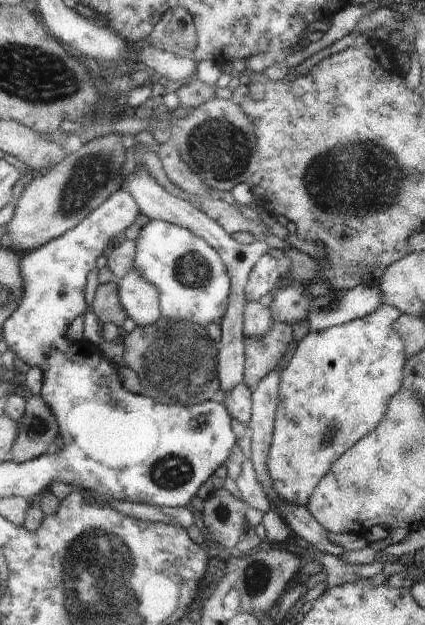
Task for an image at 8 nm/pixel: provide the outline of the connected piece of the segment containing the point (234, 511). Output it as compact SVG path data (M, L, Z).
M221 488L206 499L200 523L208 541L216 541L223 547L235 548L241 535L247 530L247 504Z

